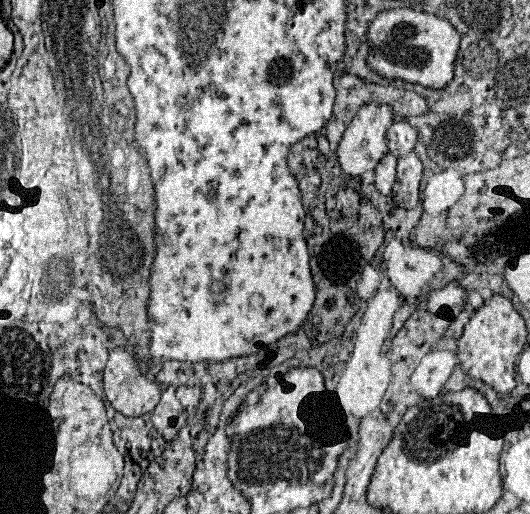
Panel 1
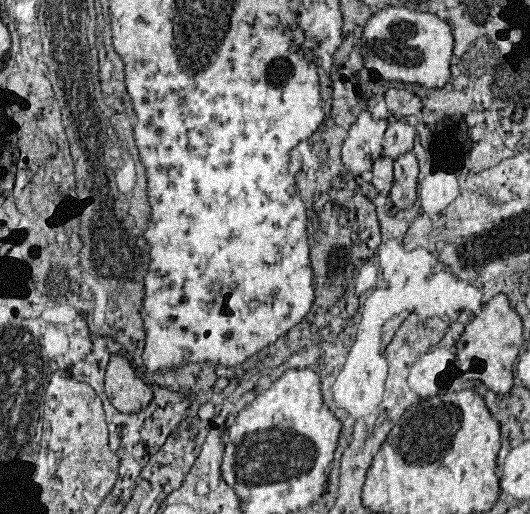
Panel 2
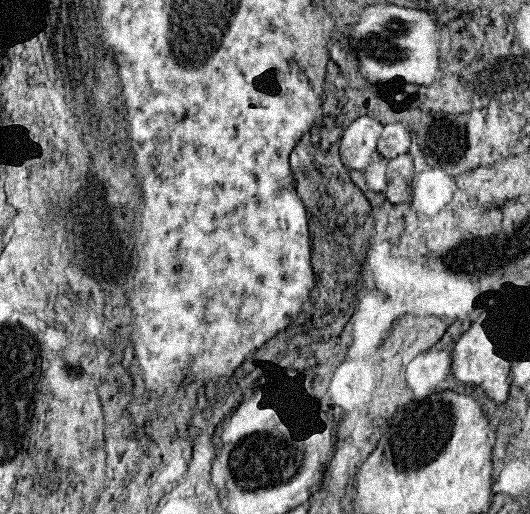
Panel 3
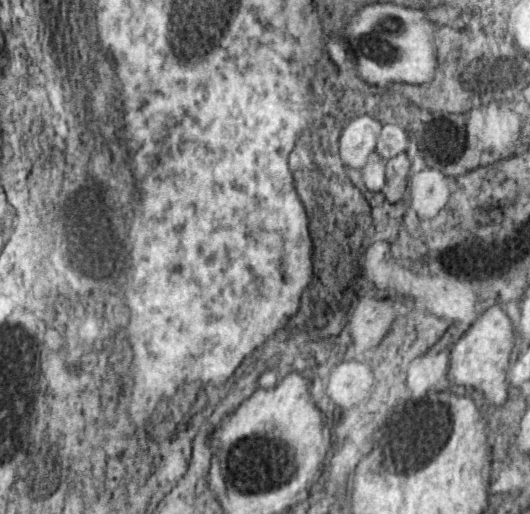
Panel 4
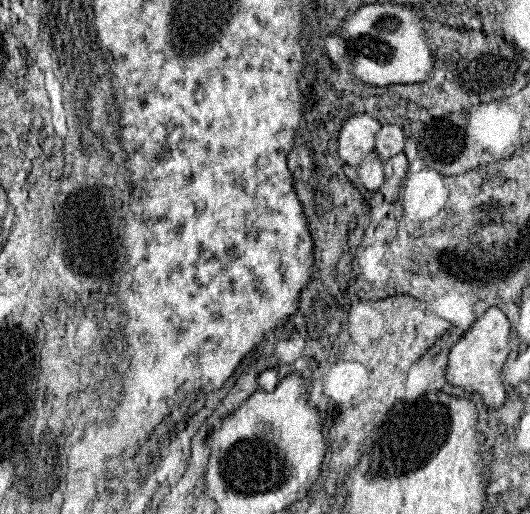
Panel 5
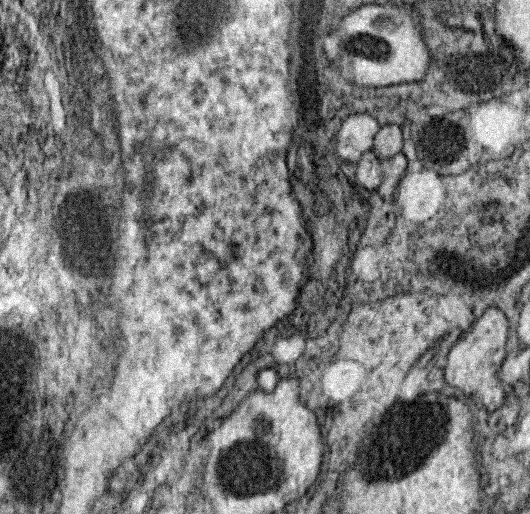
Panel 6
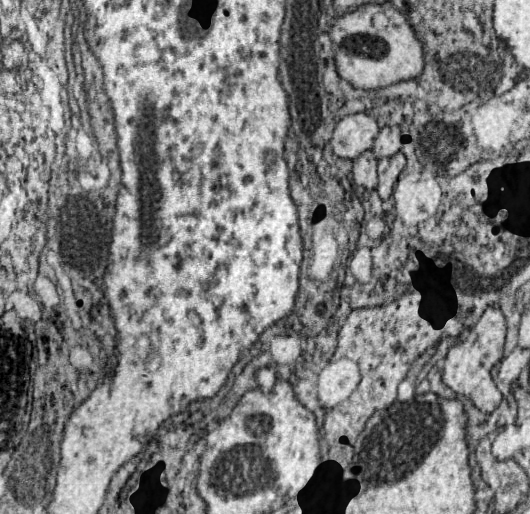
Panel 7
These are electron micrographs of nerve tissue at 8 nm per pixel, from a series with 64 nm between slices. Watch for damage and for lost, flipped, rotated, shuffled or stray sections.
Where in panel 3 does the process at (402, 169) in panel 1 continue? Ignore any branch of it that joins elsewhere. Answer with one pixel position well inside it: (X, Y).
(400, 171)

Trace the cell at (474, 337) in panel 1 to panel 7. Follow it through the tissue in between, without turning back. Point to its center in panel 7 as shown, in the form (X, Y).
(467, 370)

